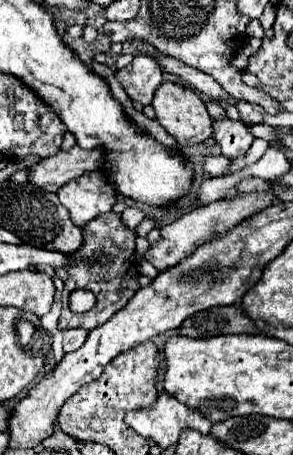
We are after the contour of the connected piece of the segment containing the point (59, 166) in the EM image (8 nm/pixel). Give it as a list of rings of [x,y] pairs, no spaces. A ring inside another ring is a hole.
[[[73,147],[71,151],[61,151],[53,157],[41,159],[39,163],[27,167],[27,181],[37,185],[39,189],[57,193],[61,185],[83,175],[85,171],[95,171],[101,165],[101,151],[85,151],[81,147]]]

